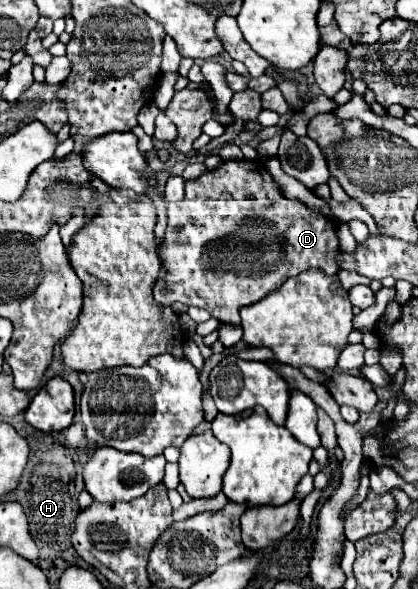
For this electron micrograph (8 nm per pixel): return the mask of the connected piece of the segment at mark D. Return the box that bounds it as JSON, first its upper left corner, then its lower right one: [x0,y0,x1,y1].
[154,160,338,324]

